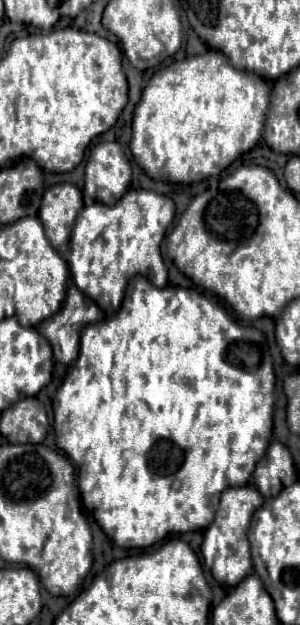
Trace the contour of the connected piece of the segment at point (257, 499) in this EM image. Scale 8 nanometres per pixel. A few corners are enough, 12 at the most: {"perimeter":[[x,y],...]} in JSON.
{"perimeter":[[227,488],[204,532],[204,564],[221,586],[253,570],[247,530],[263,496]]}

